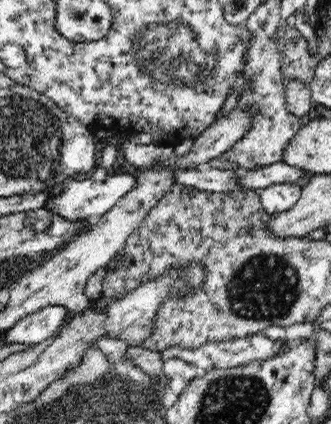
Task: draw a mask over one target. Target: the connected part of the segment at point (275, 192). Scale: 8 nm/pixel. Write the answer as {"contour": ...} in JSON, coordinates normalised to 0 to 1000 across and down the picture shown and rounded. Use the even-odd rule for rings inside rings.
{"contour":[[[831,434],[782,450],[792,491],[816,507],[879,493],[906,467],[912,441],[891,434]]]}

